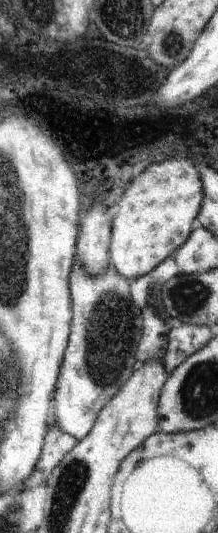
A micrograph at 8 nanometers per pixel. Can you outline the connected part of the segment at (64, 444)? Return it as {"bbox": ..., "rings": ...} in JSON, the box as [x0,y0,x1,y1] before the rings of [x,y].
{"bbox":[22,420,77,490],"rings":[[[53,420],[46,432],[42,454],[35,463],[31,474],[22,482],[24,490],[37,486],[45,486],[53,469],[63,460],[63,457],[77,446],[77,440],[70,434],[64,433],[58,422]]]}

